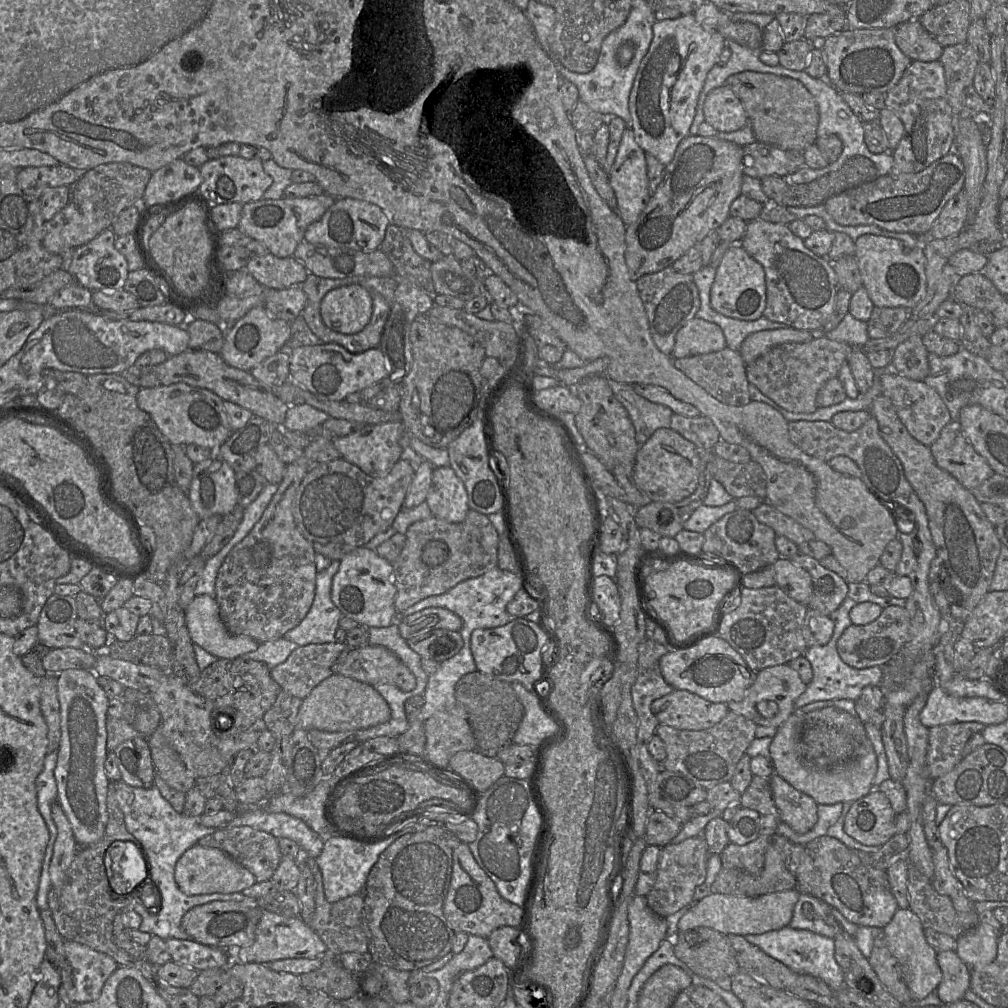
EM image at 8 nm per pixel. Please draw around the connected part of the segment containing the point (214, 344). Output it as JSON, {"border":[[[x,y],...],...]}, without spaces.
{"border":[[[195,319],[187,325],[187,331],[190,336],[189,350],[220,353],[225,339],[225,331],[222,325]]]}

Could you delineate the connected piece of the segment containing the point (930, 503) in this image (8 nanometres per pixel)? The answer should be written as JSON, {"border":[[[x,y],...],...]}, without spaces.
{"border":[[[877,396],[869,411],[878,422],[882,438],[900,460],[906,479],[925,506],[936,554],[947,569],[947,581],[950,580],[951,586],[956,588],[962,597],[959,607],[950,606],[950,615],[956,620],[965,621],[989,592],[1002,546],[994,525],[989,522],[972,492],[938,467],[929,447],[909,434],[888,397]]]}

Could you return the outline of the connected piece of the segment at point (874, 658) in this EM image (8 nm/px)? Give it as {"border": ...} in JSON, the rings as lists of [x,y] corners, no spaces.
{"border":[[[900,606],[883,608],[880,616],[865,625],[851,624],[847,627],[837,642],[840,658],[847,665],[864,669],[873,666],[883,666],[895,656],[910,640],[910,619],[907,610]]]}

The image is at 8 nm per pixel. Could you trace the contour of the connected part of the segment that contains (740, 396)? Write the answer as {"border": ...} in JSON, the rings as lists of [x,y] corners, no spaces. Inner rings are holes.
{"border":[[[729,347],[707,354],[673,358],[673,365],[718,401],[730,406],[744,406],[751,401],[746,364],[739,351]]]}

